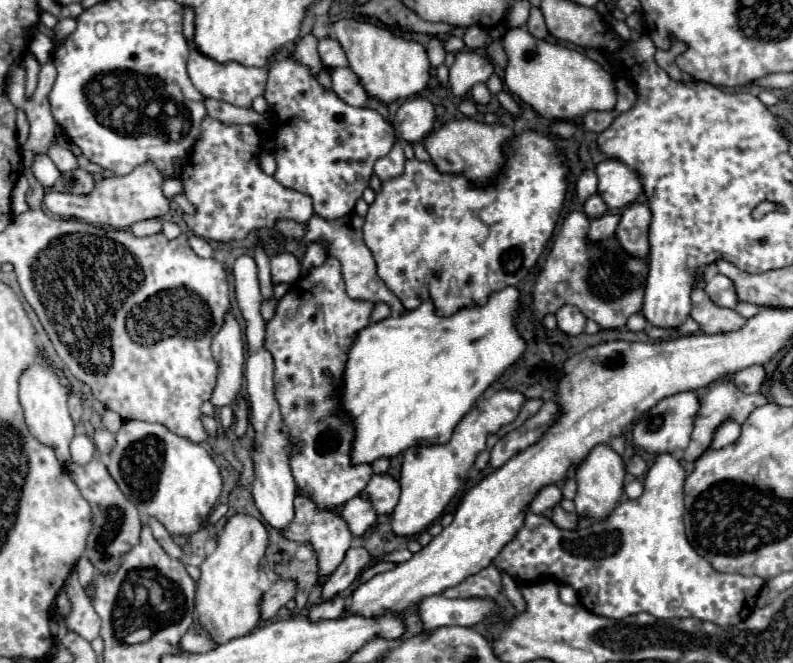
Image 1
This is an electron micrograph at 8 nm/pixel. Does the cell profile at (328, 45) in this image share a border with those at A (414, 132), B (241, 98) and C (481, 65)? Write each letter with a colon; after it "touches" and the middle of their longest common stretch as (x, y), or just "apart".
A: apart
B: apart
C: apart

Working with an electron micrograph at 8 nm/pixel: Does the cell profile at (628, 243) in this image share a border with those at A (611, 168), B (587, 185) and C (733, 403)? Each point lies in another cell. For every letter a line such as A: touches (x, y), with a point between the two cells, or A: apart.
A: touches (629, 204)
B: apart
C: apart

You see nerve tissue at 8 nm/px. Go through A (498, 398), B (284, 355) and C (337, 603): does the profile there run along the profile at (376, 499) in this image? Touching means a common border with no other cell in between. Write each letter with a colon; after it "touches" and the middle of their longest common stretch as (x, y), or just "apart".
A: touches (399, 496)
B: touches (364, 485)
C: apart

